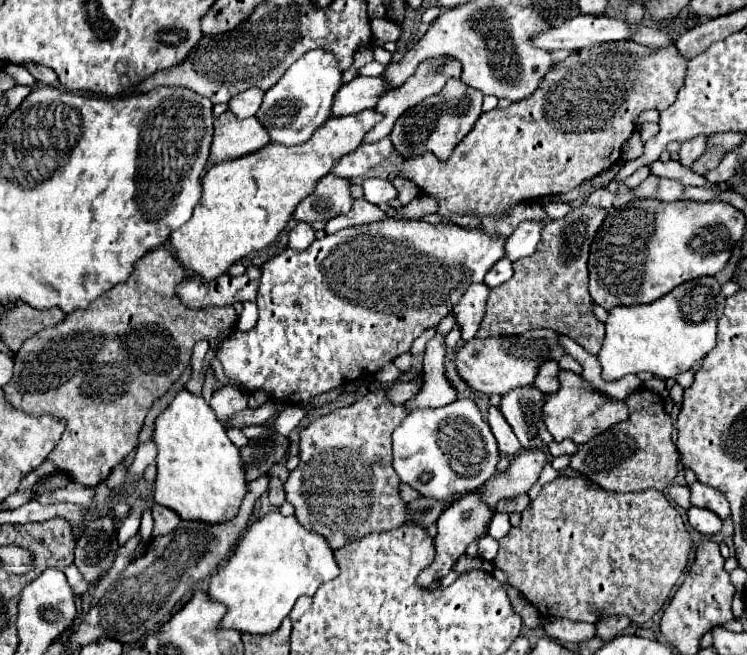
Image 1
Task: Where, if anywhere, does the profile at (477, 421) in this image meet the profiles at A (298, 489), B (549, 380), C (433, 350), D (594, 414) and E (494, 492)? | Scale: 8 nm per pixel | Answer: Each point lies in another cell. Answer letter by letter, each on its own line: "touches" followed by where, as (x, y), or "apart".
A: touches (392, 447)
B: apart
C: touches (434, 407)
D: apart
E: touches (484, 482)

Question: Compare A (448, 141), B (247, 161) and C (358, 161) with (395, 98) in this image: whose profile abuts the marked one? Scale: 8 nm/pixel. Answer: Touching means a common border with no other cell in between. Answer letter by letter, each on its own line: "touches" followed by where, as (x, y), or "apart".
A: touches (421, 101)
B: touches (374, 126)
C: touches (375, 142)

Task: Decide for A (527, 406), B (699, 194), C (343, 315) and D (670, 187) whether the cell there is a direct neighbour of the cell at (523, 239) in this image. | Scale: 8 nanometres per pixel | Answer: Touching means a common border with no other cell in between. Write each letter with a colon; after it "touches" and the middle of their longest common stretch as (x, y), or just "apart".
A: apart
B: apart
C: touches (504, 247)
D: apart

